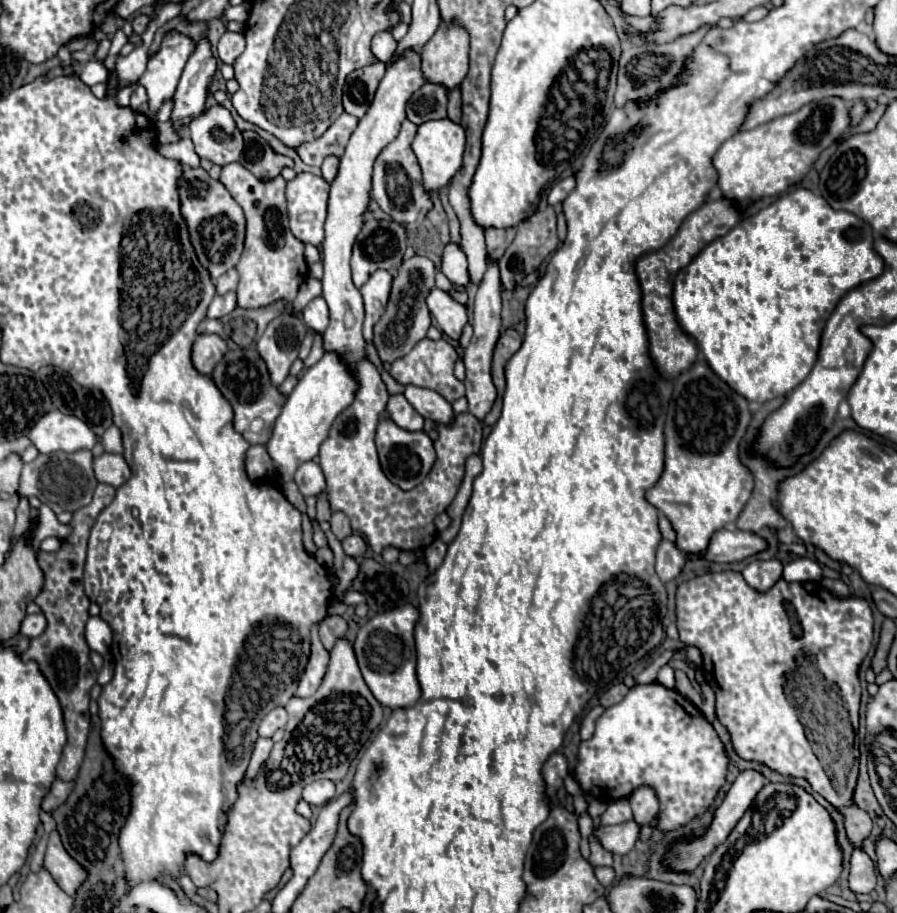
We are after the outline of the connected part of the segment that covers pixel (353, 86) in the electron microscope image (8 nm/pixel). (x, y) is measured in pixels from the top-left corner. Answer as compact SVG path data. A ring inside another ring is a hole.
M376 62L374 66L364 66L360 70L354 70L354 74L346 78L342 102L348 114L356 118L362 118L366 114L384 72L386 72L386 66L382 62Z

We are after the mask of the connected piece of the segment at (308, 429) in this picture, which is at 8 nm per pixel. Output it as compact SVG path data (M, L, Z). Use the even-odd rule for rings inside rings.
M324 354L318 364L304 372L294 392L282 406L282 412L274 424L272 438L266 444L266 450L274 462L274 476L278 476L278 482L292 480L302 462L314 460L318 456L322 442L328 438L332 422L346 406L350 406L356 388L358 386L354 378L336 354Z

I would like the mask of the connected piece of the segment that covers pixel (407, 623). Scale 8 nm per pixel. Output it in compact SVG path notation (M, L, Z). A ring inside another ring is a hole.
M402 606L402 610L390 610L368 620L356 640L354 650L362 670L362 676L374 694L374 698L388 708L414 706L420 698L420 686L416 680L416 650L414 650L414 624L418 610L414 606Z

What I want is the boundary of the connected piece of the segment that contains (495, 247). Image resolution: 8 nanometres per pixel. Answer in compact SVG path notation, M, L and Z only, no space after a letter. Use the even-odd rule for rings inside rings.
M514 228L510 230L486 230L486 250L488 250L488 258L492 262L498 262L506 248L512 244L514 240Z

